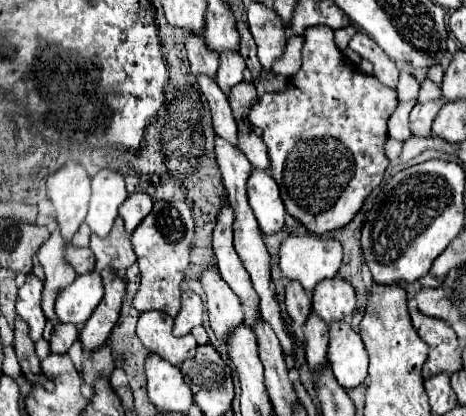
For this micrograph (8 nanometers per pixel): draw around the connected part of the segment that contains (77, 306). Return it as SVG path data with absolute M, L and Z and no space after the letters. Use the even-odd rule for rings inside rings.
M87 272L75 278L75 282L63 288L55 302L55 314L59 322L71 322L83 326L103 298L103 280L99 272Z

